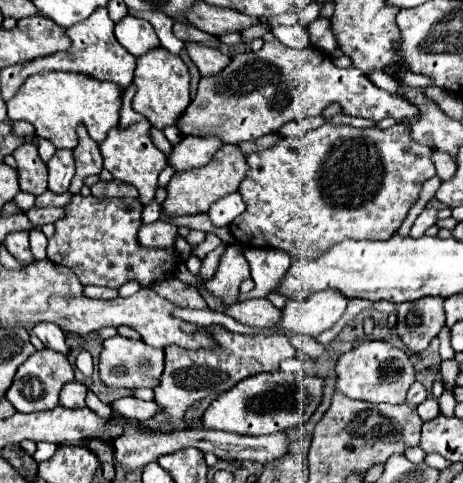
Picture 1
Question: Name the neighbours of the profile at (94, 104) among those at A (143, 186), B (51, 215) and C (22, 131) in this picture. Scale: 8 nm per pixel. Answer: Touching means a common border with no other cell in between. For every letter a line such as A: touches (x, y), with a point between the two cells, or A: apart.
A: touches (108, 132)
B: apart
C: touches (27, 122)

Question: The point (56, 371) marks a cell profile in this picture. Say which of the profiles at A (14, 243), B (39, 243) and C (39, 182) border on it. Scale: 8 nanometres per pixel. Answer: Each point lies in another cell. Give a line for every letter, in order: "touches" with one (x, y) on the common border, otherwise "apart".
A: apart
B: apart
C: apart

